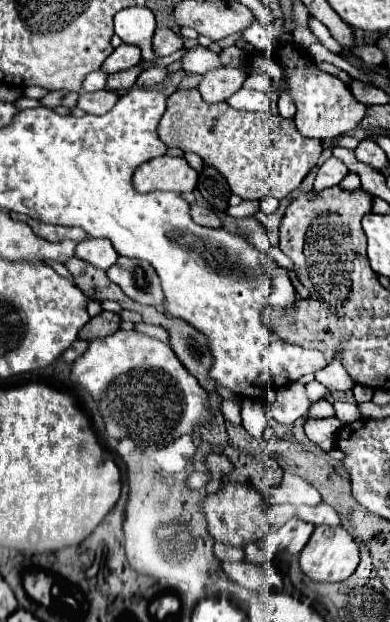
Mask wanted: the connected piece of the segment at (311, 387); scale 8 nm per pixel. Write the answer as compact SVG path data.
M316 380L306 385L307 396L311 402L319 400L319 396L327 397L327 394L324 395L324 390L326 392L326 388Z

